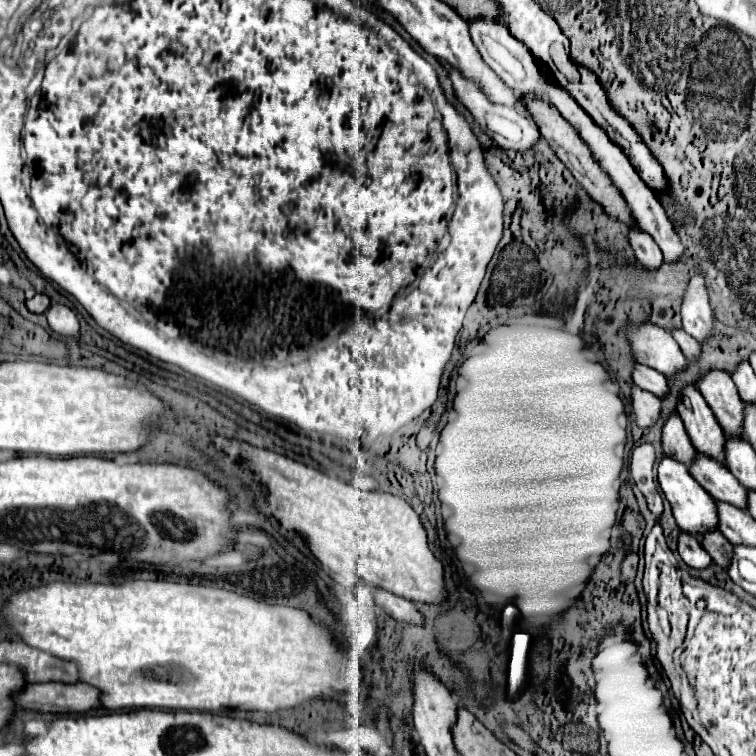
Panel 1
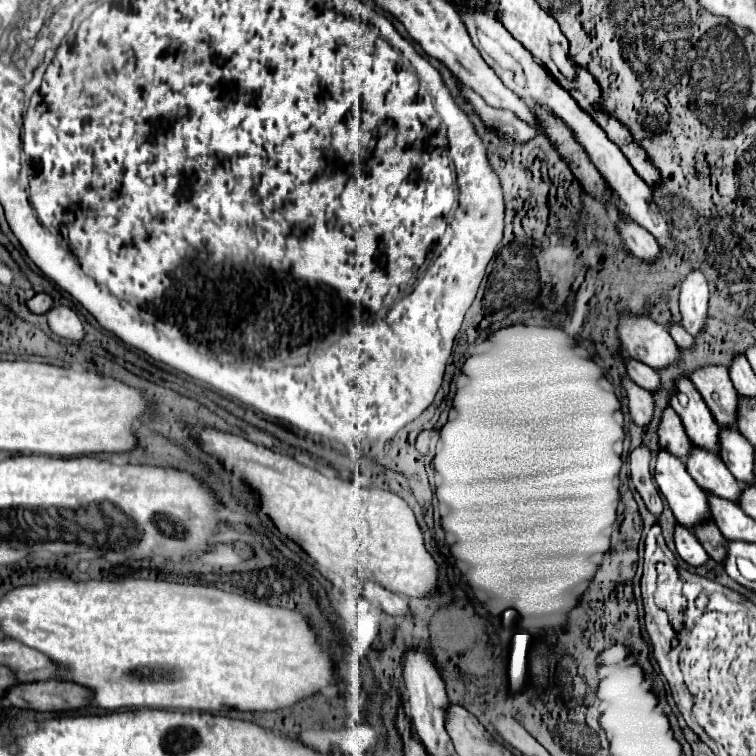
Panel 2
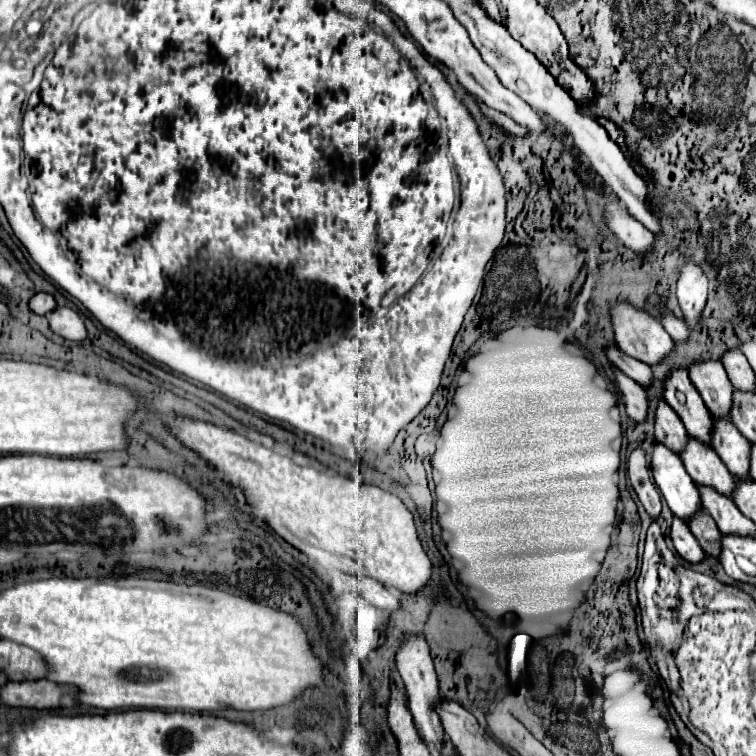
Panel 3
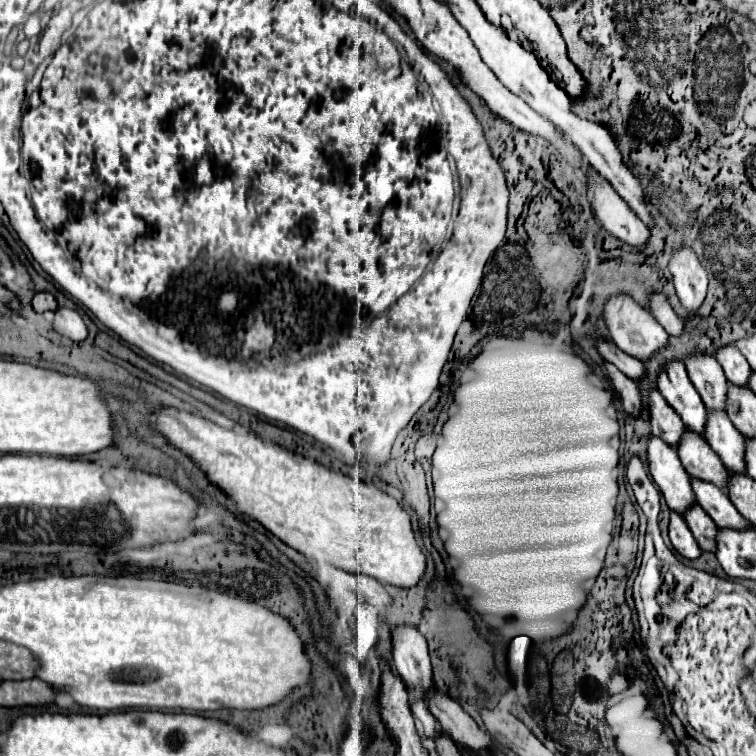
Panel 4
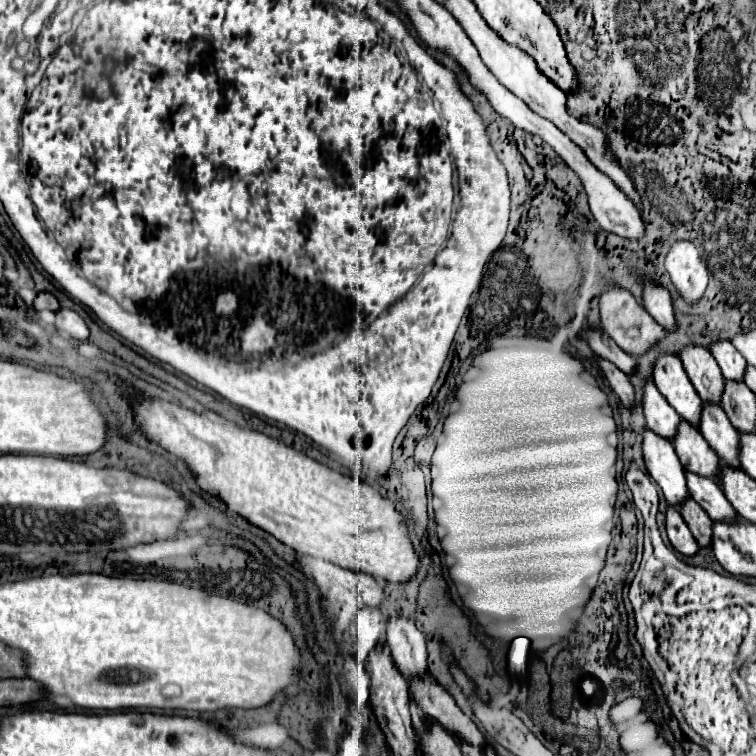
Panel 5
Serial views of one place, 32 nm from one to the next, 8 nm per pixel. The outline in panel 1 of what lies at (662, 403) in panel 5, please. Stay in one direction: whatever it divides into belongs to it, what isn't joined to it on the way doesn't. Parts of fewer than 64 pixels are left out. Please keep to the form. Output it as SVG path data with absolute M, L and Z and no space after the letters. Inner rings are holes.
M670 416L664 424L664 432L662 432L662 446L666 456L690 466L698 454L696 448L692 446L686 430L684 430L684 422L680 420L680 416Z

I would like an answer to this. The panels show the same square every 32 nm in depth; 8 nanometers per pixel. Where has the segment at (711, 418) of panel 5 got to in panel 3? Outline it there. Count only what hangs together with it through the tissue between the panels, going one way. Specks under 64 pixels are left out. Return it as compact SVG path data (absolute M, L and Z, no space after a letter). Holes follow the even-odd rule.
M716 420L716 432L712 434L712 448L718 452L722 462L730 468L734 478L746 480L750 466L750 448L752 444L730 424L728 420Z

